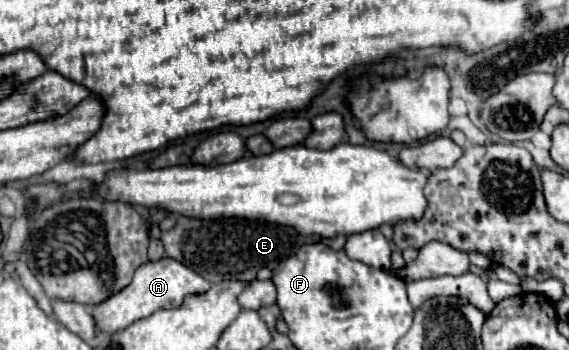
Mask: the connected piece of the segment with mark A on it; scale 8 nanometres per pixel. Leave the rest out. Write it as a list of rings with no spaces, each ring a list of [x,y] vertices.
[[[160,258],[156,262],[146,262],[134,272],[134,278],[126,288],[108,296],[106,300],[98,302],[96,306],[92,306],[96,330],[102,334],[114,334],[114,332],[130,326],[132,322],[136,322],[140,318],[152,316],[158,310],[182,306],[186,296],[206,294],[208,290],[210,290],[210,282],[206,282],[200,274],[196,274],[194,270],[186,268],[184,264],[180,264],[172,258]]]

